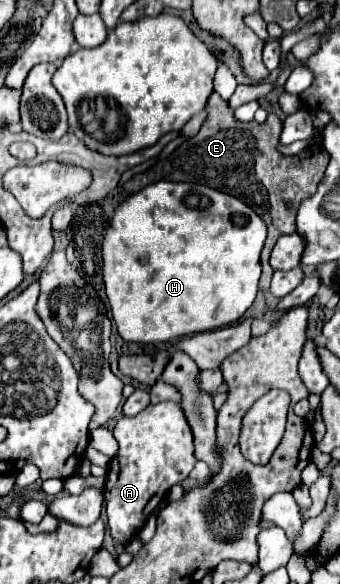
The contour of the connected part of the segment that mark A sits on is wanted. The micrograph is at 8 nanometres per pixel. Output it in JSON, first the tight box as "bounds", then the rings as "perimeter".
{"bounds":[104,402,196,540],"perimeter":[[[176,402],[150,404],[134,418],[122,416],[114,426],[114,438],[120,450],[108,464],[104,484],[108,528],[114,540],[130,540],[140,532],[146,518],[158,508],[168,490],[182,484],[192,472],[196,464],[194,442],[184,412]]]}

